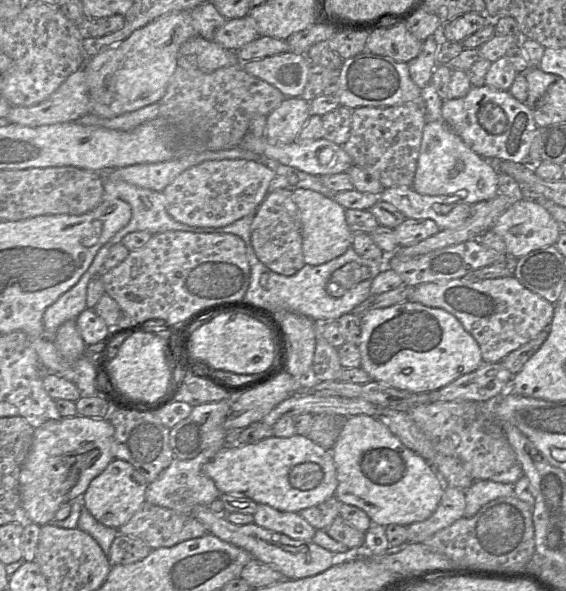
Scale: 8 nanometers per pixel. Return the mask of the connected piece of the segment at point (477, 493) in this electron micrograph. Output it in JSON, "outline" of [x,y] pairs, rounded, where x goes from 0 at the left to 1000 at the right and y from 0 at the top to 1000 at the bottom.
{"outline":[[[846,812],[822,829],[822,876],[836,875],[855,854],[889,839],[908,838],[908,819]]]}

